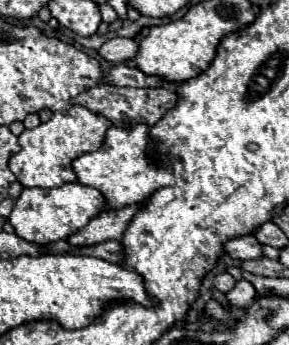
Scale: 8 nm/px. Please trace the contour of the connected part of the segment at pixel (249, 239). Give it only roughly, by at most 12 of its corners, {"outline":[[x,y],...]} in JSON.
{"outline":[[255,235],[235,237],[223,249],[233,259],[261,259]]}

